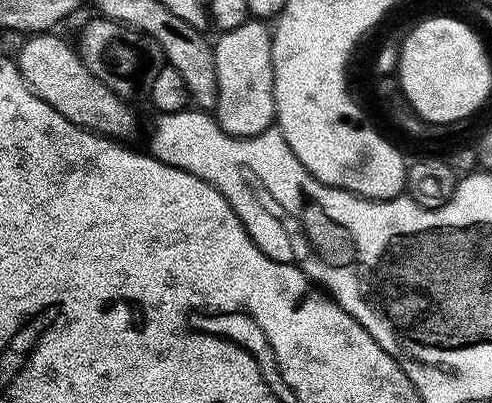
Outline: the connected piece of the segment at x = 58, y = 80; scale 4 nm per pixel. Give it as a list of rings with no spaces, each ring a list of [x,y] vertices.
[[[36,33],[25,38],[19,46],[18,66],[21,77],[38,98],[46,100],[74,125],[87,127],[97,135],[117,141],[127,140],[127,135],[135,133],[136,115],[128,108],[131,106],[119,99],[109,87],[102,85],[102,81],[98,81],[90,69],[86,69],[77,48],[59,39],[56,33]]]

